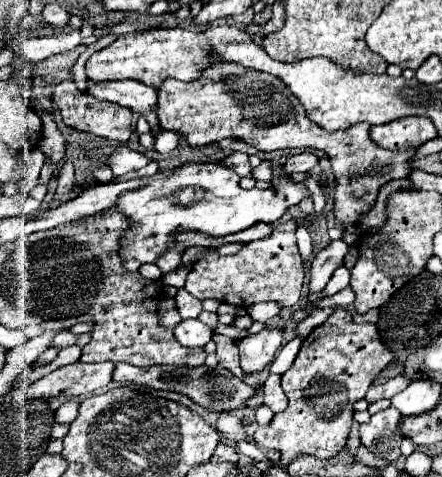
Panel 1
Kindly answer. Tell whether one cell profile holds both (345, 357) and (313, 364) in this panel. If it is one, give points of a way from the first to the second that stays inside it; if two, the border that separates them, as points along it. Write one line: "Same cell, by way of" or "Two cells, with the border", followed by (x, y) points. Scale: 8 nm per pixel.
Same cell, by way of (329, 357)

